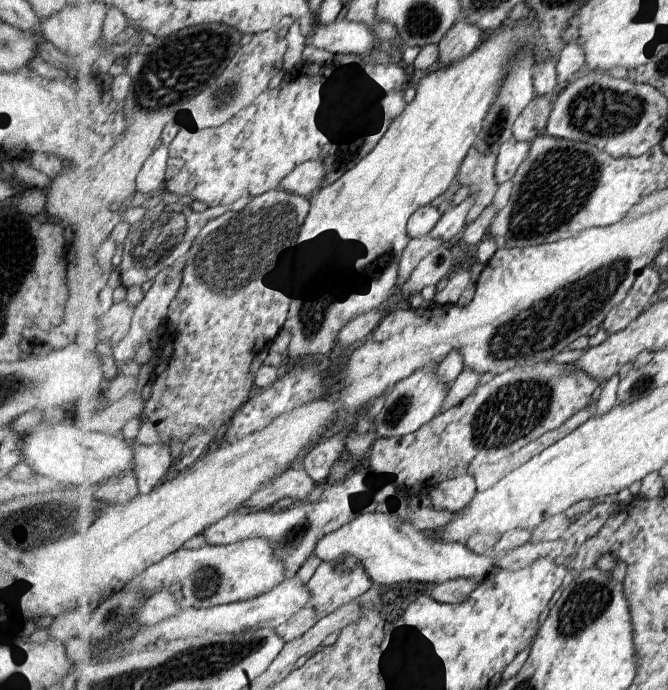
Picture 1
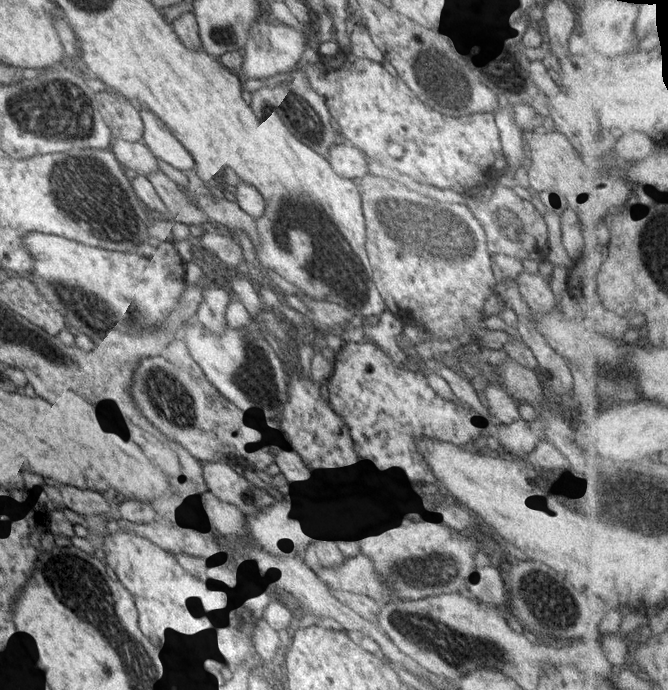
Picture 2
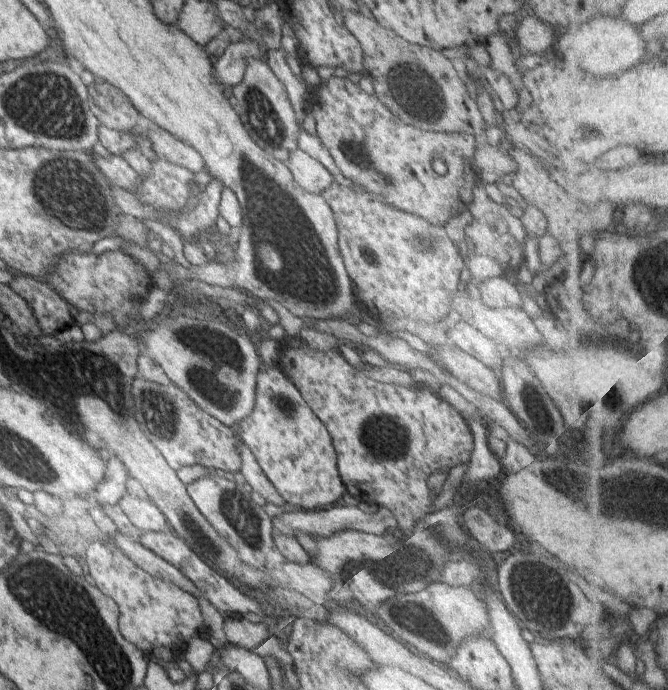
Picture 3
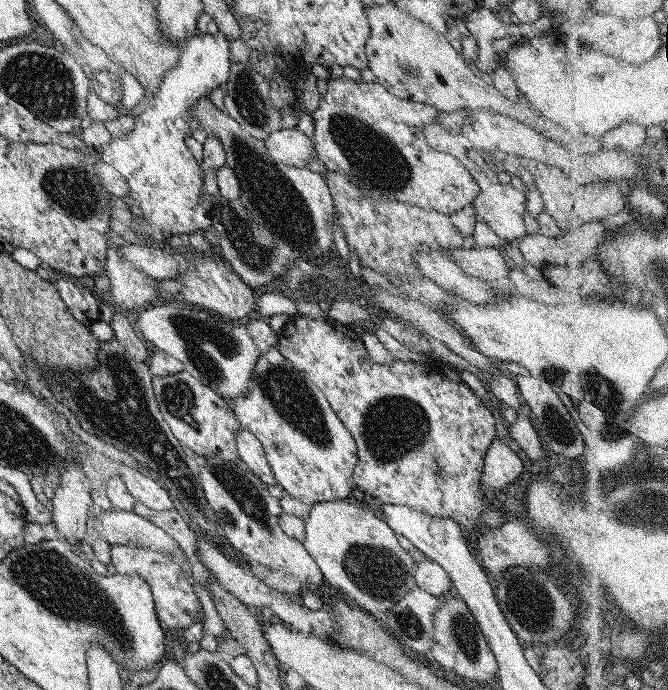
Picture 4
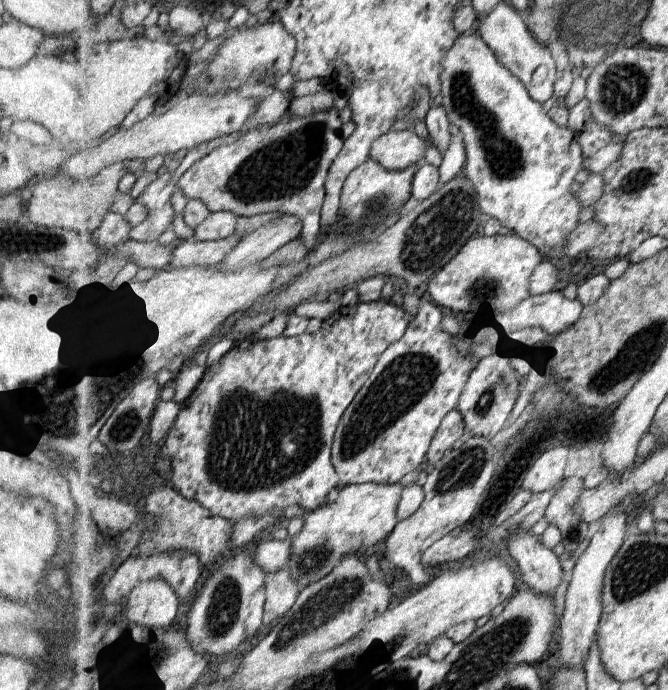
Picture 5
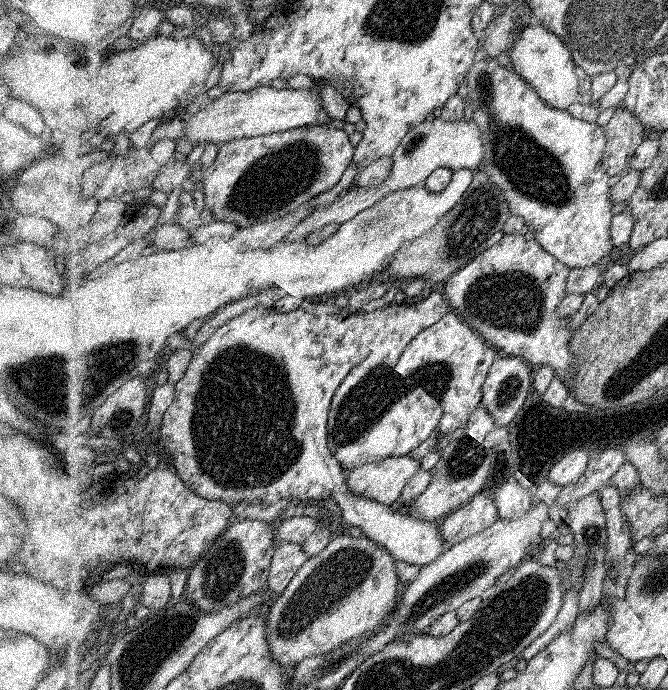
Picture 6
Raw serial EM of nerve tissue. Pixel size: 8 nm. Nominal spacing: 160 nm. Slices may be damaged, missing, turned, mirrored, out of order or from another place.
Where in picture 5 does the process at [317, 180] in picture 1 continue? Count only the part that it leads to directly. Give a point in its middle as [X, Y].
[394, 151]

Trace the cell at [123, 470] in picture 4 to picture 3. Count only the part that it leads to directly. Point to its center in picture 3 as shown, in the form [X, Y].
[146, 516]

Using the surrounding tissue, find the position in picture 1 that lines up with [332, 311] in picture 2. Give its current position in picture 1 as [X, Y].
[341, 321]

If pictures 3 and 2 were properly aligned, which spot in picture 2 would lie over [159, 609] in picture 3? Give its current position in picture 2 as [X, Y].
[176, 590]

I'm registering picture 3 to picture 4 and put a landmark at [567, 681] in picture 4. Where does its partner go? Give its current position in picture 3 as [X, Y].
[568, 666]

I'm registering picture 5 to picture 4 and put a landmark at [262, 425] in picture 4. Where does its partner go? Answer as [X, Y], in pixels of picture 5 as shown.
[415, 419]

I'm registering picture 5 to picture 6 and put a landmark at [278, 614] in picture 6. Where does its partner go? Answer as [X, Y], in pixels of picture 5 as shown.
[288, 624]

